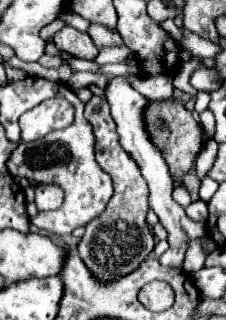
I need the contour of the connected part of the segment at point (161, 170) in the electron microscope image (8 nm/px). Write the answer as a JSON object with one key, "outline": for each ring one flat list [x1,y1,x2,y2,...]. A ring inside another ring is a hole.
{"outline":[[124,74,124,76,114,76,110,78,108,86,104,88,106,92,106,100,112,108,112,118,118,126,118,136,120,136,120,142,122,142,122,148,126,148,126,152,130,152,130,156,138,162,140,170,142,170,142,176,146,178,148,182,148,188,150,188,150,208,158,214,160,218,160,224,168,230,168,244,170,248,158,258,158,262,162,266,168,266,168,268,176,268,176,270,182,270,182,264,184,264,184,254,186,254,186,248,188,248,188,242,190,240,202,240,206,236,206,226,202,222,194,222,186,216,184,208,180,204,174,202,172,198,172,176,170,176,170,168,162,156,162,150,150,140,150,134,146,130,146,120,144,120,144,112,148,108,148,100,136,92,132,86,130,86,130,74]]}

